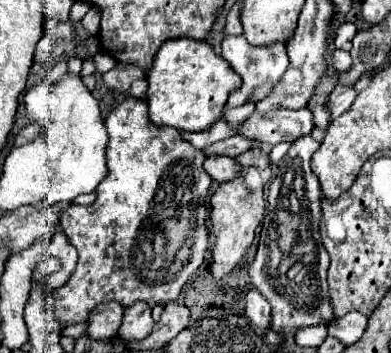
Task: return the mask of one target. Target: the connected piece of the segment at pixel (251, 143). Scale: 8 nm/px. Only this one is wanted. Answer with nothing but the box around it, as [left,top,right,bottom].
[205,136,261,156]

